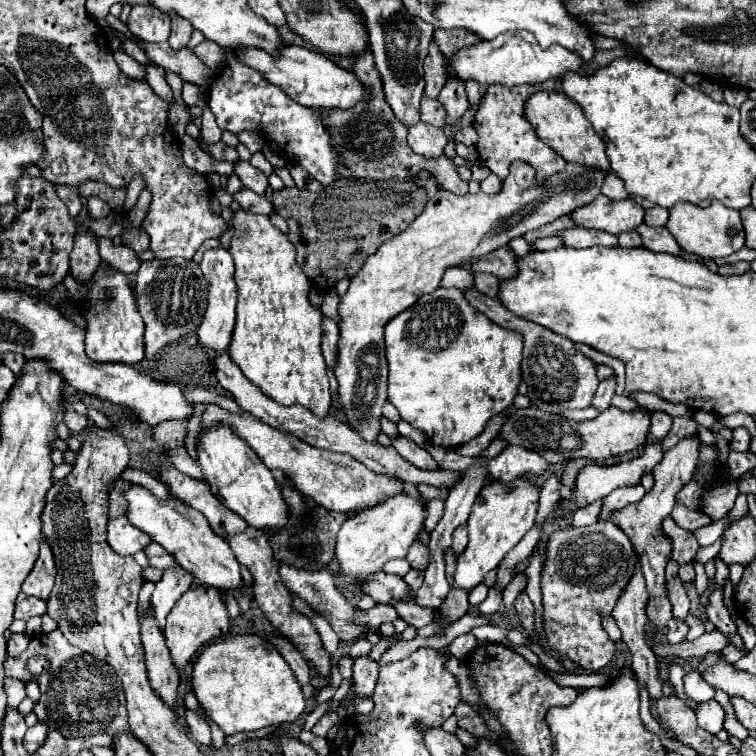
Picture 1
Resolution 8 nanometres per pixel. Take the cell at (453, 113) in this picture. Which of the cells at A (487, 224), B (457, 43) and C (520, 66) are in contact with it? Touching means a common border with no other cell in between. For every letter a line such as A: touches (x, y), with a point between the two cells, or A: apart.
A: apart
B: apart
C: touches (458, 78)

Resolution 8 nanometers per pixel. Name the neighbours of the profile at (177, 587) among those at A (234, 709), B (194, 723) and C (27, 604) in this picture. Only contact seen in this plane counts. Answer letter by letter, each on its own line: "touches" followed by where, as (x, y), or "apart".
A: apart
B: apart
C: apart

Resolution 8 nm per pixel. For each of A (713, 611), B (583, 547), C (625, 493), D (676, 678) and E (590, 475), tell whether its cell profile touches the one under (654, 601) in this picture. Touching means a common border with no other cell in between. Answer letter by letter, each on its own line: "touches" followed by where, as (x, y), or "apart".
A: apart
B: touches (627, 537)
C: touches (623, 506)
D: apart
E: touches (658, 461)

